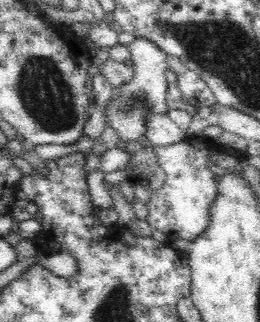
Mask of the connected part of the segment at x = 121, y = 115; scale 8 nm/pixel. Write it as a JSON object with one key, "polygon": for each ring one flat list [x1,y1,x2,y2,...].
{"polygon":[[136,37,129,47,133,69,132,80,113,89,105,109,107,124,113,127,119,139,127,144,146,138,146,115,148,113,157,113,158,115,169,113,166,107,166,92,169,85,166,82,166,69,169,68,167,53,157,48,155,43,140,37]]}

